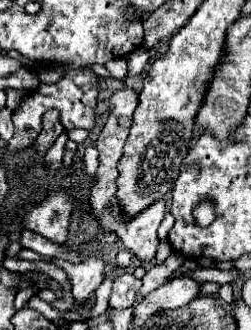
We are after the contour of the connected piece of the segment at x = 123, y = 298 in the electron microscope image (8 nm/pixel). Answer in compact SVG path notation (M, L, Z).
M121 274L115 278L111 288L109 306L111 308L129 308L133 304L135 294L141 288L141 280L137 280L133 274Z

